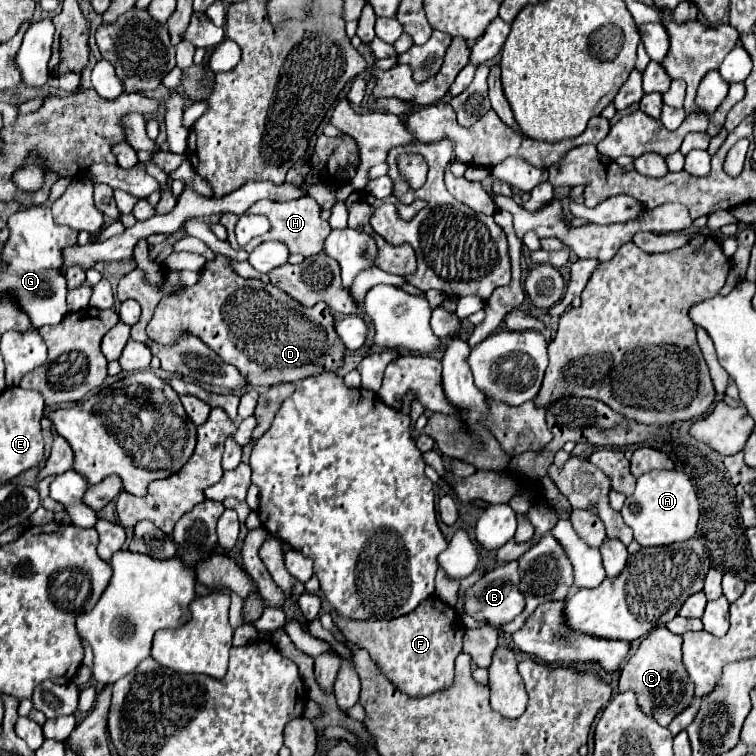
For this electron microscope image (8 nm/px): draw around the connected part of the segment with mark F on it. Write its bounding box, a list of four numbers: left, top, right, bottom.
[330,596,464,696]

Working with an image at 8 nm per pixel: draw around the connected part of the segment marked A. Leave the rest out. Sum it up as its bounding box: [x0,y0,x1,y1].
[622,470,700,546]

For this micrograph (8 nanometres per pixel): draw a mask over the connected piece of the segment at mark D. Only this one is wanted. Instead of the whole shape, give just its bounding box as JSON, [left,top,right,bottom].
[146,256,346,386]

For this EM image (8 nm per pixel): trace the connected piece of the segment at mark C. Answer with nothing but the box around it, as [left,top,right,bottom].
[620,628,694,726]

